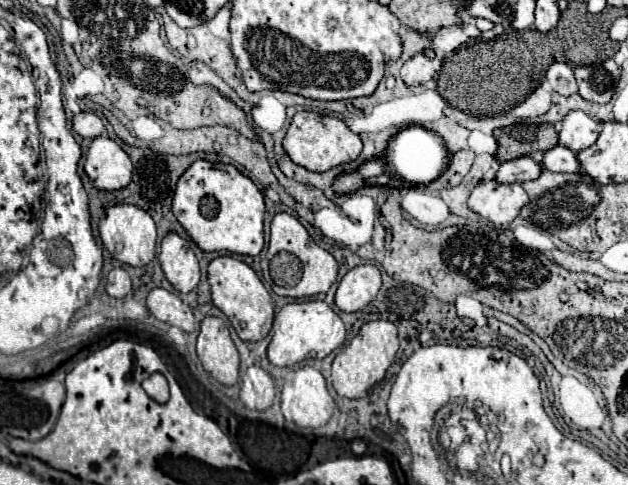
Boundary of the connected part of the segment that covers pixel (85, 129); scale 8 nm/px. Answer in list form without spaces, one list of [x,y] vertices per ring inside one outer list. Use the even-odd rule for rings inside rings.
[[[79,113],[73,117],[73,131],[83,139],[95,139],[105,131],[105,127],[95,113]]]

